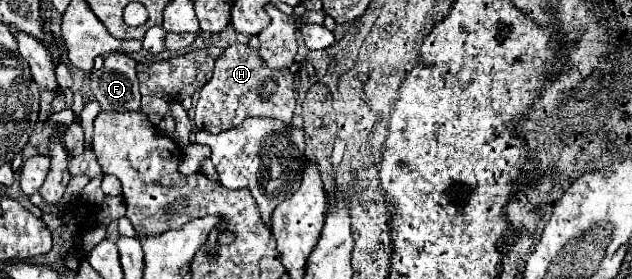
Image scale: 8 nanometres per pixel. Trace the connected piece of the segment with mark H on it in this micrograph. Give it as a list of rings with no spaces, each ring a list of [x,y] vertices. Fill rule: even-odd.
[[[231,44],[215,60],[213,78],[201,88],[195,106],[195,126],[199,130],[219,134],[239,126],[245,118],[277,118],[283,124],[291,124],[295,110],[295,86],[289,70],[271,70],[261,64],[257,50],[247,44]]]

